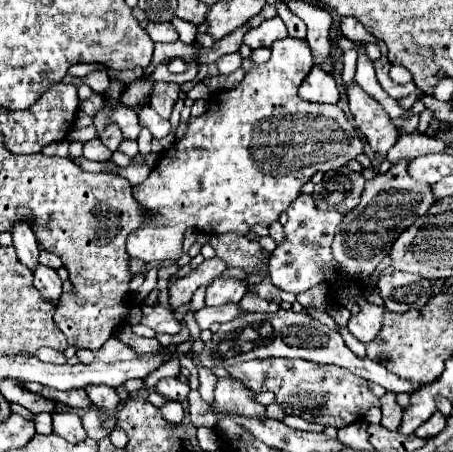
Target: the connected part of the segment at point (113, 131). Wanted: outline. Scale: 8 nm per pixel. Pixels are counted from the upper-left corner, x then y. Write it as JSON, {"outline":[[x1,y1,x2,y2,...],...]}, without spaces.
{"outline":[[112,123,112,125,108,125,102,133,100,133,100,141,110,149,110,151,116,151,118,149,118,145,122,143,122,131,120,131,120,127,116,127,116,123]]}

